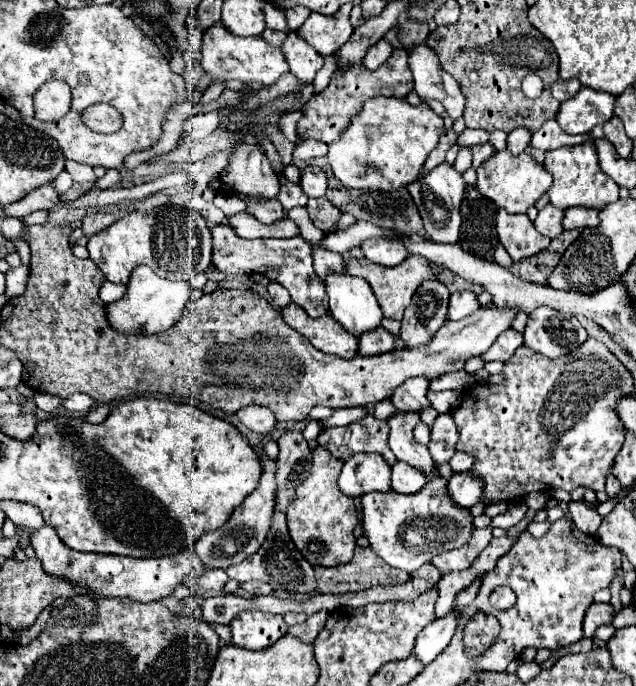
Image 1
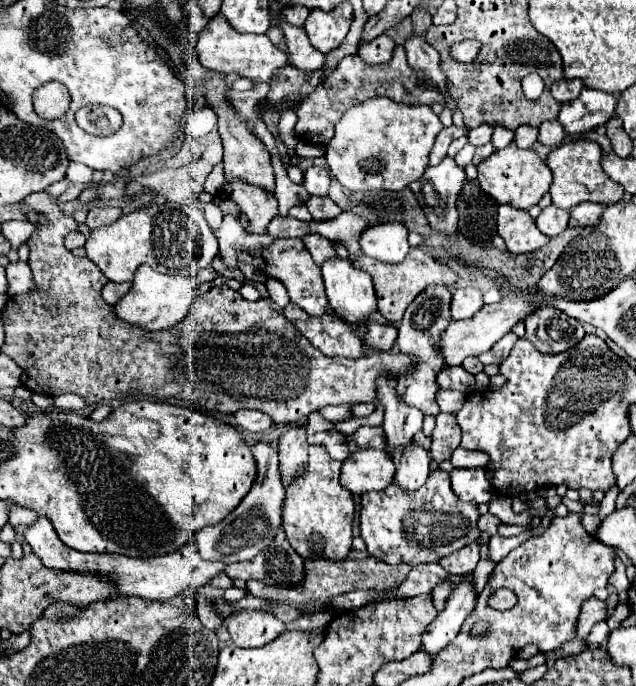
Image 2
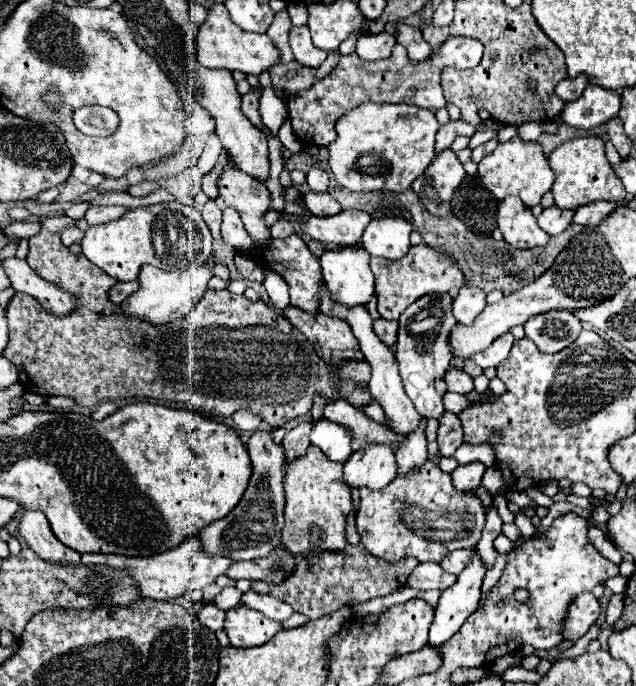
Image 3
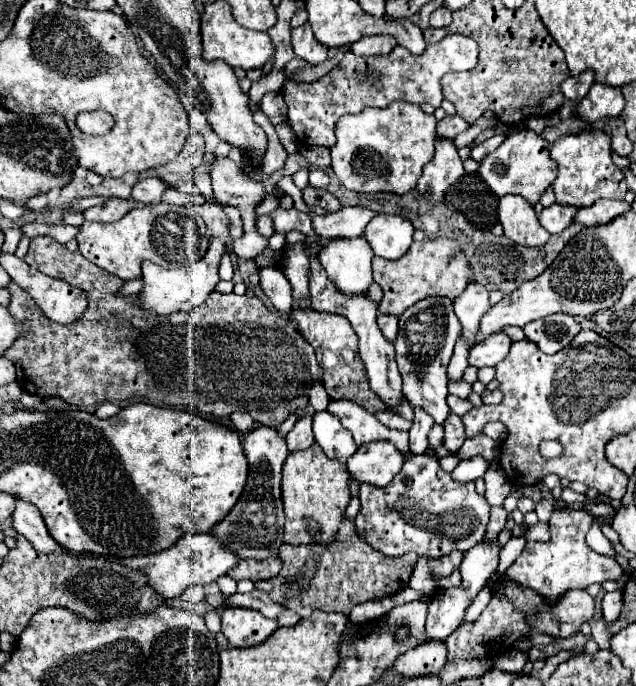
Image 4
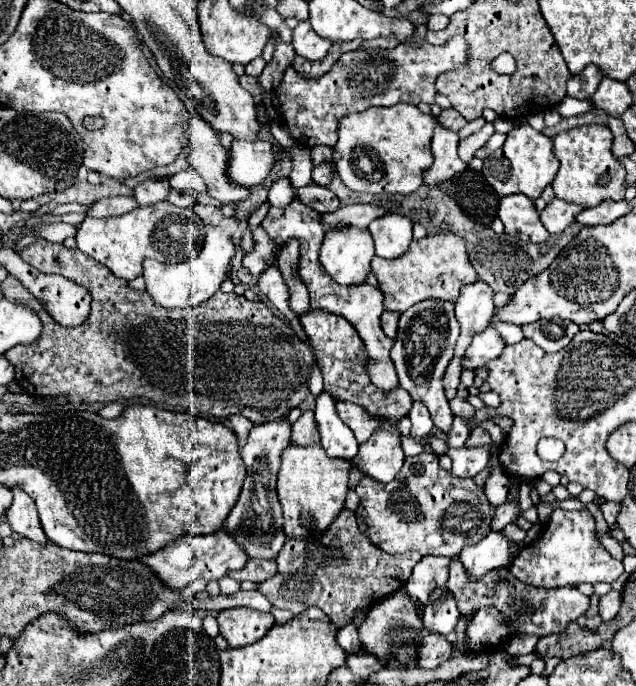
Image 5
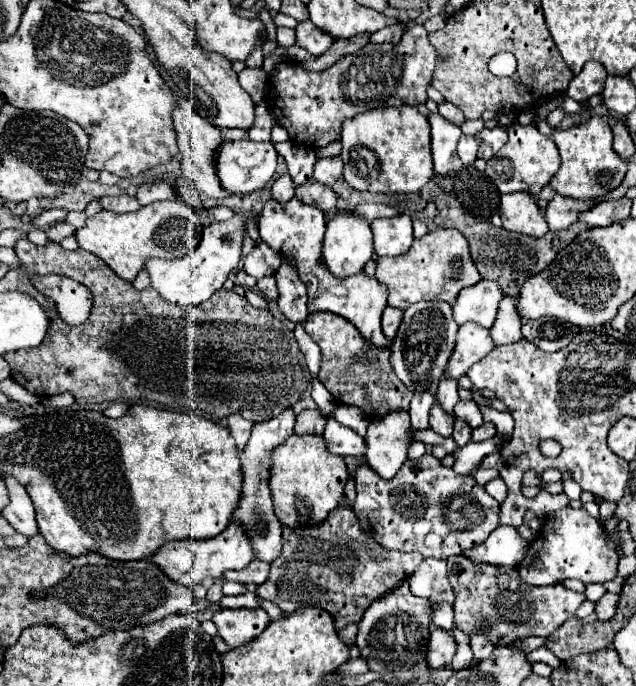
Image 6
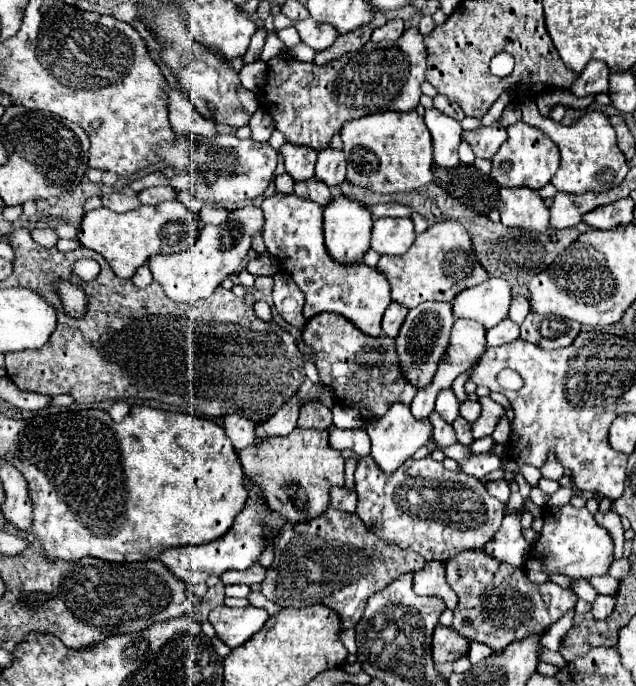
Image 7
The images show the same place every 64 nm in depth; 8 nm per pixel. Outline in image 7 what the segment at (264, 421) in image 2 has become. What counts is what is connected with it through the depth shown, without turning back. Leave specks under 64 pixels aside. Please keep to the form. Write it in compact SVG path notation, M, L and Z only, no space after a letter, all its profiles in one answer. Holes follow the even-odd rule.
M229 414L224 418L226 436L232 440L236 450L252 446L254 428L256 428L256 424L252 424L252 420L244 420L240 414Z

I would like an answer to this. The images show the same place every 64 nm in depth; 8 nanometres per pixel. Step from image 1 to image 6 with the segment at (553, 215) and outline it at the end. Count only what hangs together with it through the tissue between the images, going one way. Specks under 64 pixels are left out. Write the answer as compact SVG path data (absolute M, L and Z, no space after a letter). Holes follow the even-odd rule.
M554 196L546 210L544 210L544 218L548 222L548 228L552 232L558 232L558 230L564 230L568 228L570 224L574 224L578 220L578 214L580 212L586 212L588 208L592 208L594 204L584 204L580 200L568 200L564 196Z

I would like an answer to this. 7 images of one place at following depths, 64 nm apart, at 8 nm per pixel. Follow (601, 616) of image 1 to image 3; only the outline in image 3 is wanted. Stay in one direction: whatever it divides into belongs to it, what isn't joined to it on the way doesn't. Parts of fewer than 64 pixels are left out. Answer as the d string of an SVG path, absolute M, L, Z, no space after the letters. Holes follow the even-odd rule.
M584 592L584 596L578 596L576 604L572 604L568 612L568 620L564 626L564 638L572 642L582 638L590 630L590 626L598 620L600 612L602 612L602 606L594 598L594 594Z

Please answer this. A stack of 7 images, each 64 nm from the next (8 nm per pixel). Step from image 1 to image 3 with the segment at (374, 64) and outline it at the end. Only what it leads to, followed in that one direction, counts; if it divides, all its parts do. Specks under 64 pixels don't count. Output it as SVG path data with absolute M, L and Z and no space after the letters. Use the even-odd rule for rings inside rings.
M380 32L376 36L362 34L358 38L356 54L362 60L382 60L382 58L388 58L390 56L394 44L396 44L396 38L392 34L388 34L388 32Z

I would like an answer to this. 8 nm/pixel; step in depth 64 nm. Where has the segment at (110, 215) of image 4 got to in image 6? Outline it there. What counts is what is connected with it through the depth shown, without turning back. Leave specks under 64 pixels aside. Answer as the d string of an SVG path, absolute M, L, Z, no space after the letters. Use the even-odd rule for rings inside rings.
M122 194L122 196L104 196L100 198L100 206L102 210L110 210L116 214L124 214L124 212L134 212L140 208L138 200L134 196Z

